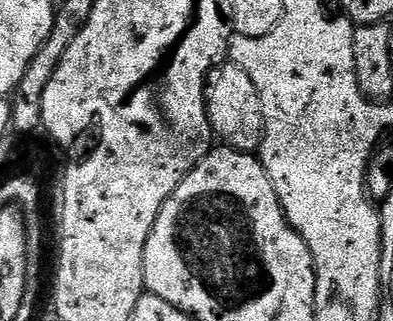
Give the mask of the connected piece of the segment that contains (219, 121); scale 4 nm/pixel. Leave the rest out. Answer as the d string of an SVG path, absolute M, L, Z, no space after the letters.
M227 60L210 70L207 78L206 114L209 116L211 133L225 145L246 153L257 151L261 147L265 129L261 94L242 66Z

